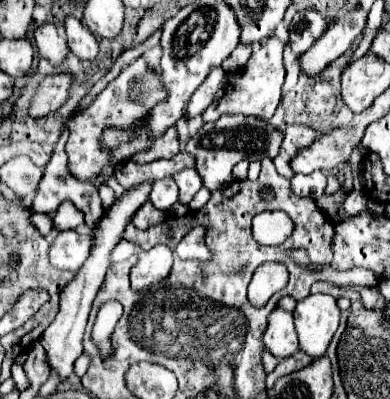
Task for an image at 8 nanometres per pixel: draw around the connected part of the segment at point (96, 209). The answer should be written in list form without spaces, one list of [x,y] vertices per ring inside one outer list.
[[[68,128],[62,130],[62,136],[60,136],[60,140],[58,140],[56,146],[54,146],[54,154],[52,154],[50,162],[46,164],[46,170],[44,170],[44,176],[42,176],[42,182],[40,182],[40,190],[38,190],[36,198],[34,198],[34,202],[30,204],[30,210],[32,210],[34,214],[50,214],[50,212],[54,212],[54,210],[58,208],[60,202],[72,200],[80,210],[84,210],[84,214],[86,214],[86,224],[88,224],[90,228],[94,228],[94,224],[104,216],[104,208],[102,208],[102,204],[100,204],[98,190],[92,186],[92,182],[90,182],[90,180],[84,180],[84,182],[82,182],[82,180],[76,180],[76,178],[72,178],[70,172],[66,170],[66,152],[64,152],[66,138],[68,138]]]

